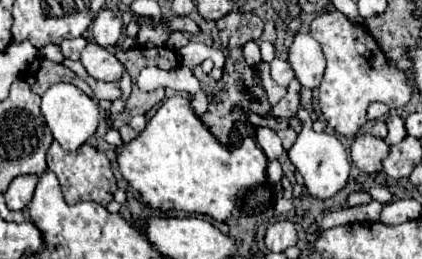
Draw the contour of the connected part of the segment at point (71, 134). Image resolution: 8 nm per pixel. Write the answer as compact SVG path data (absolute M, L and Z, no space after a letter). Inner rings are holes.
M56 83L52 85L44 95L42 95L42 115L46 119L48 129L52 131L54 139L66 149L66 151L76 151L98 127L98 105L84 95L78 87L70 83Z

